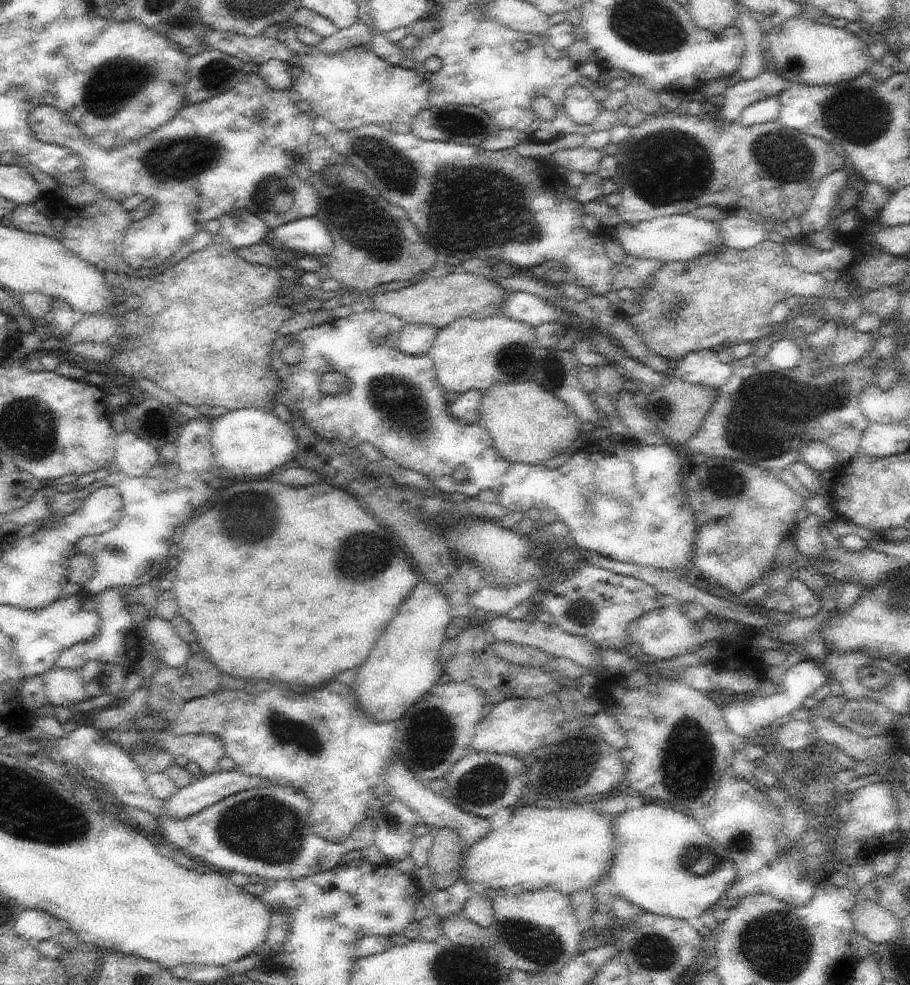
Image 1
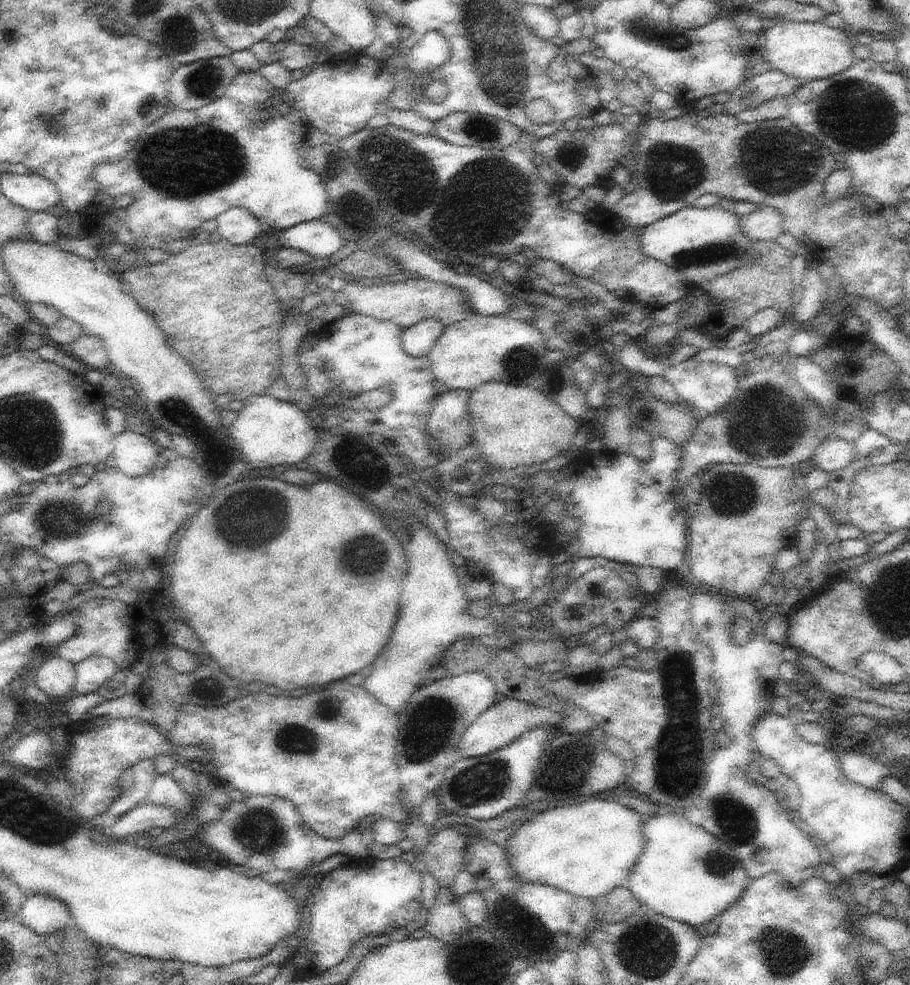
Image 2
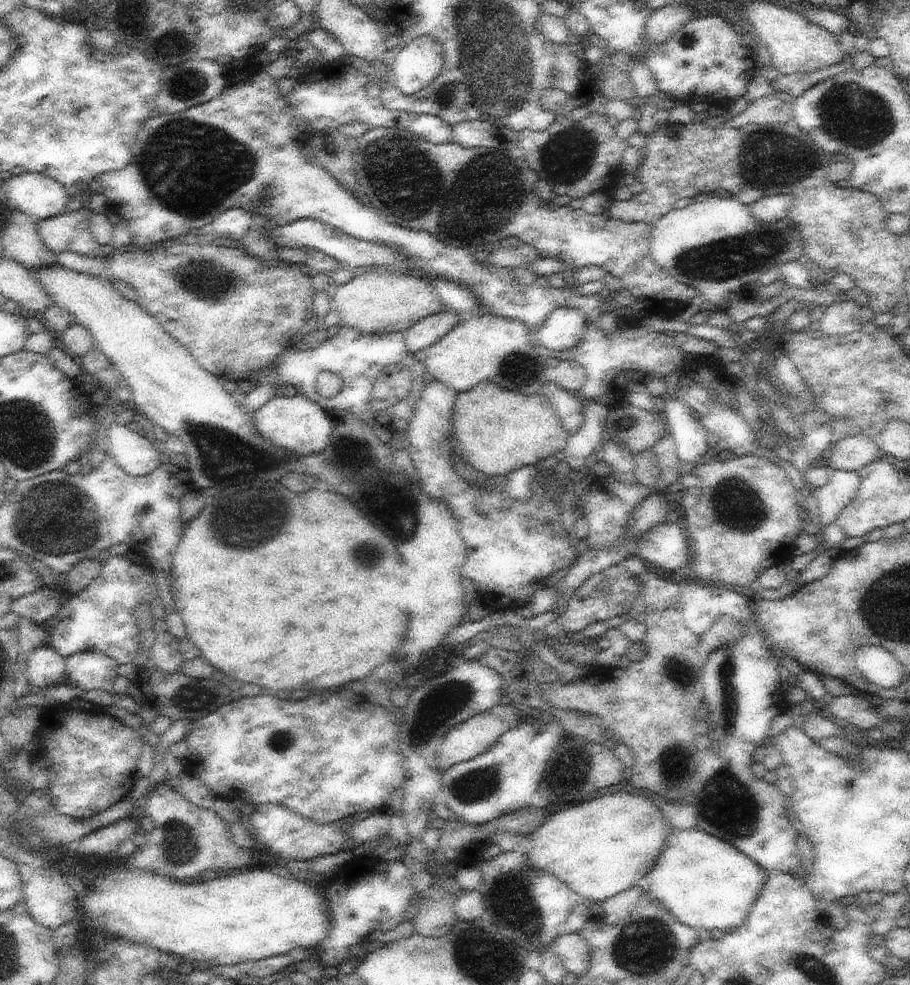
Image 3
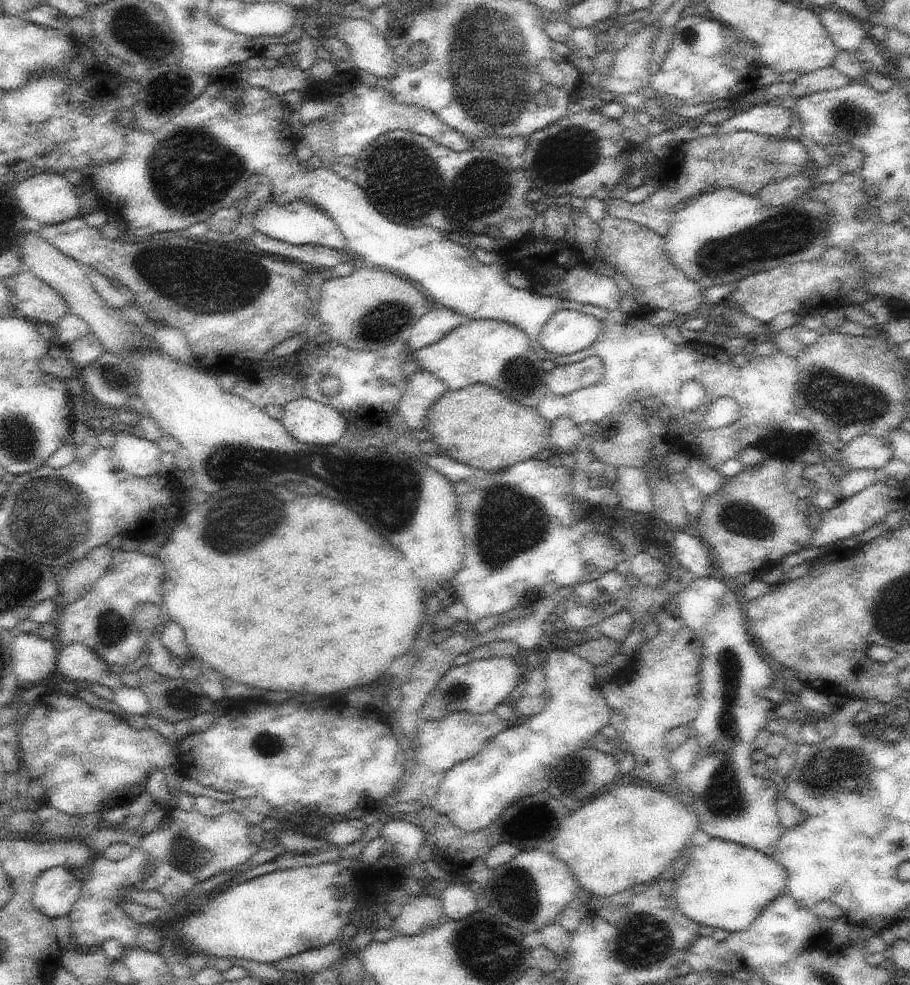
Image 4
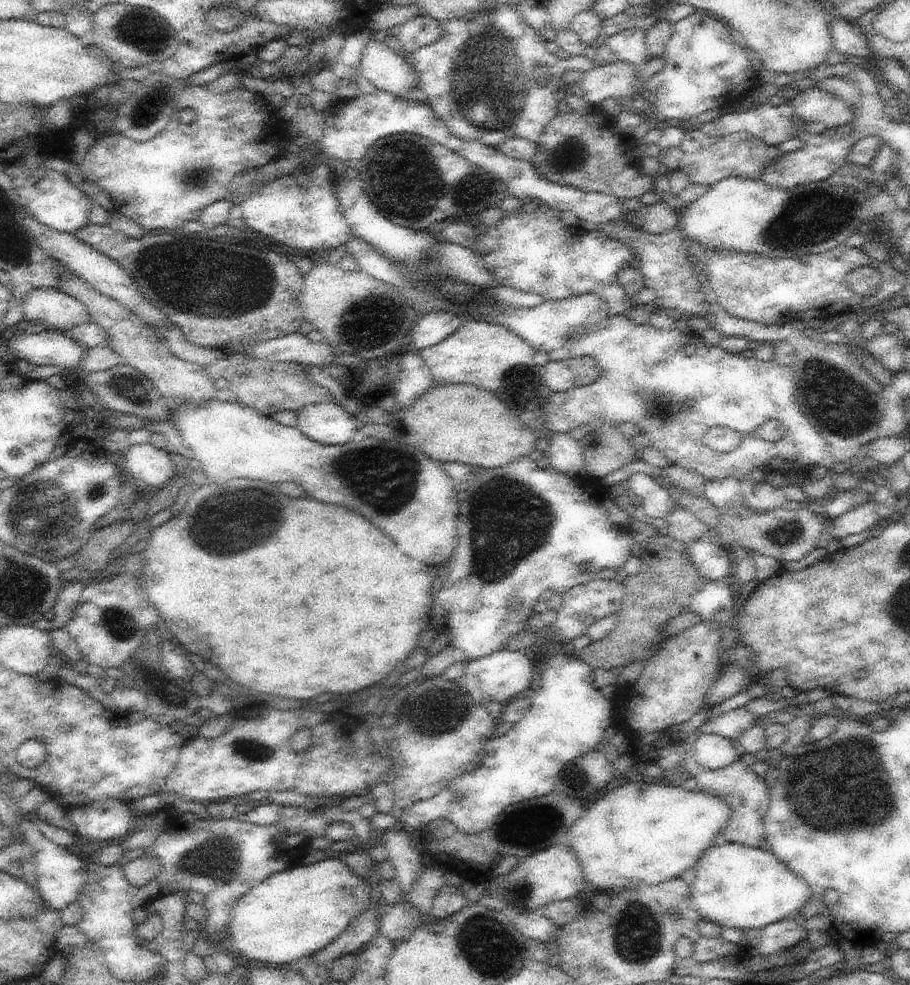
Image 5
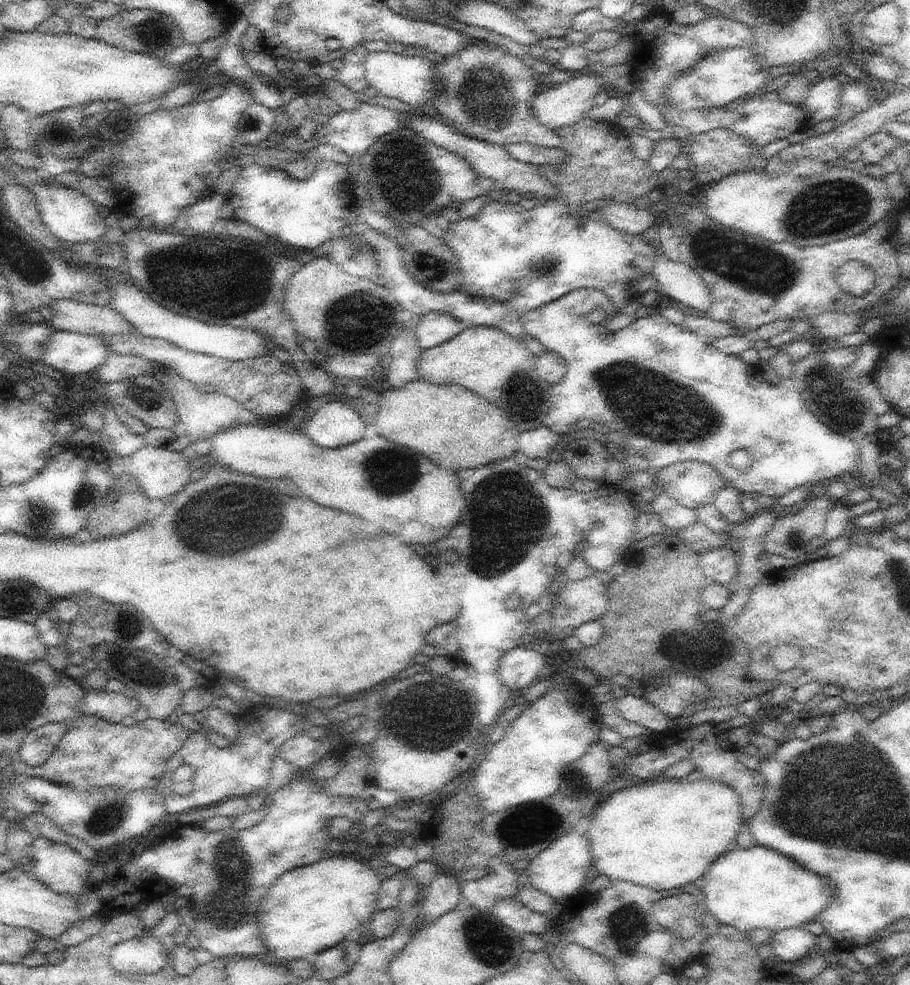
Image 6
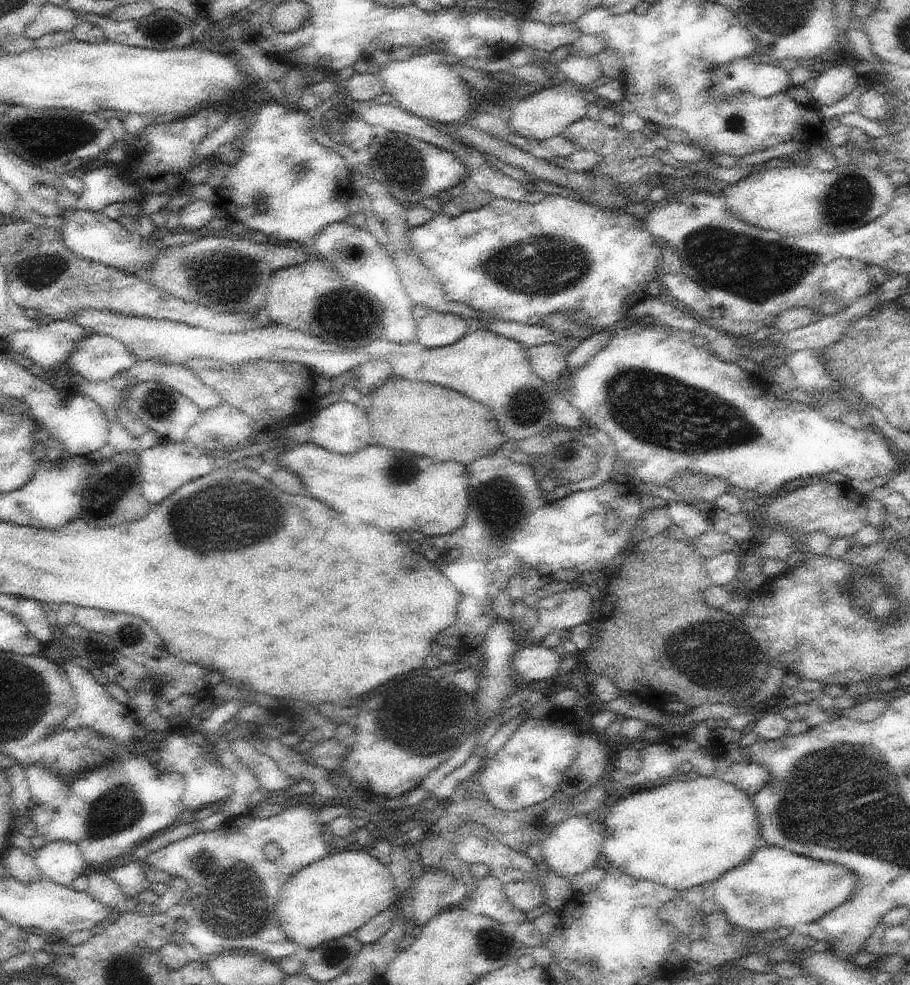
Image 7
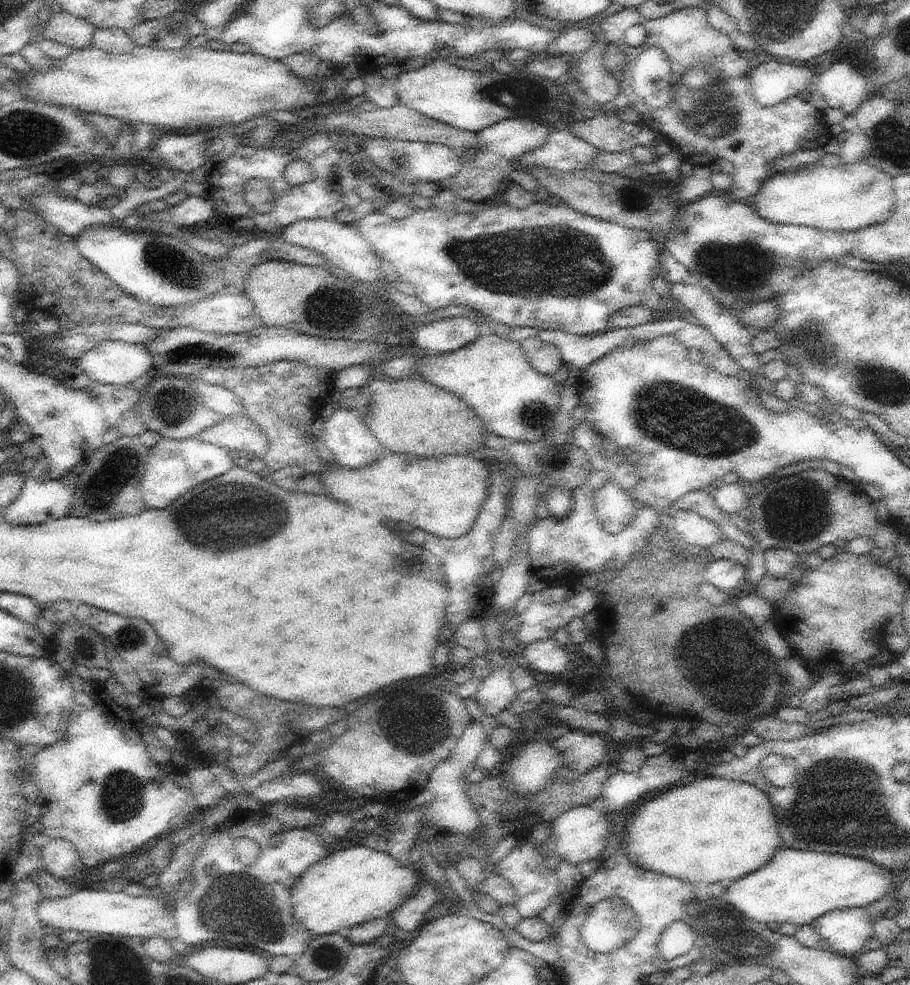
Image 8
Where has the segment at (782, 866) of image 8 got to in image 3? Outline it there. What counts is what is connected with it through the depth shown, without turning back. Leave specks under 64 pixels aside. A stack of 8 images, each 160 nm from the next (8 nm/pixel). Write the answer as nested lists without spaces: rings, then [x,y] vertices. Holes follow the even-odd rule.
[[[694,828],[694,830],[670,832],[664,843],[664,850],[655,860],[646,880],[648,880],[650,896],[654,896],[668,907],[668,910],[672,910],[678,922],[699,931],[702,929],[712,931],[716,927],[726,932],[731,928],[739,927],[748,918],[767,876],[768,873],[759,864],[729,842]]]

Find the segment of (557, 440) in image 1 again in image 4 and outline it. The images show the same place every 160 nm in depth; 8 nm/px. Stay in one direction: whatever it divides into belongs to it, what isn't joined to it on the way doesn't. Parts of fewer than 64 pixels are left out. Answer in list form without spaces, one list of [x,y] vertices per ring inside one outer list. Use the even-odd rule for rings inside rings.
[[[486,383],[446,392],[431,405],[426,430],[434,434],[432,441],[441,446],[448,457],[490,472],[535,459],[546,448],[552,448],[551,422],[537,408],[523,405]]]

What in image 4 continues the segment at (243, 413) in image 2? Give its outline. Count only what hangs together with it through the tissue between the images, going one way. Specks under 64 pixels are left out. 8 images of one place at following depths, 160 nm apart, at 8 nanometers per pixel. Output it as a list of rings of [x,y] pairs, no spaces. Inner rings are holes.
[[[306,396],[285,404],[279,421],[296,440],[309,445],[336,445],[346,430],[341,412]]]

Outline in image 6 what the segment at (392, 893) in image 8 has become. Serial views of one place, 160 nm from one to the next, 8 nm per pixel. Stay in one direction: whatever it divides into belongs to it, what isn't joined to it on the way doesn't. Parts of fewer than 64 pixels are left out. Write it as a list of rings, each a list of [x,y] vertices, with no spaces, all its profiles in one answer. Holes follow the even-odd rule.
[[[342,856],[320,859],[303,867],[285,872],[269,888],[268,895],[260,901],[257,923],[267,952],[275,954],[278,960],[300,960],[312,958],[342,942],[349,932],[360,928],[372,914],[381,887],[378,875],[364,862]]]

